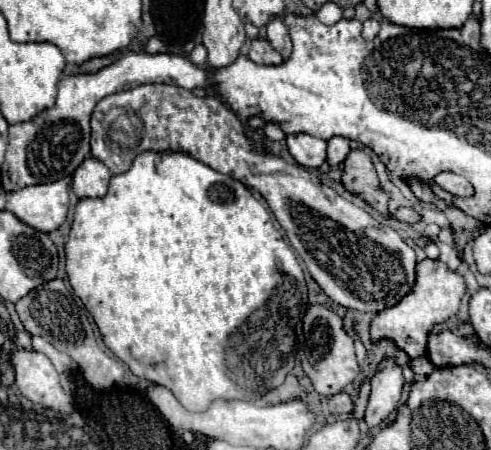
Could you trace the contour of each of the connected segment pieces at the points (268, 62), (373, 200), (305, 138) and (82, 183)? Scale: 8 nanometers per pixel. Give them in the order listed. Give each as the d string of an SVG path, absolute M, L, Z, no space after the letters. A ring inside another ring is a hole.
M260 38L252 42L248 58L252 62L258 62L260 66L278 66L278 64L284 62L282 56L270 46L270 42L268 40L260 40Z
M352 150L346 156L342 184L348 192L358 194L368 206L372 206L376 212L386 216L388 194L378 188L378 178L372 160L362 150Z
M310 134L286 136L288 152L304 168L320 168L326 160L326 142Z
M86 158L72 176L72 190L78 198L100 198L108 190L110 170L96 158Z

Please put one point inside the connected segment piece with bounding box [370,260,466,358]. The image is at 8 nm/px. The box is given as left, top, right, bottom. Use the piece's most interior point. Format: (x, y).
(437, 292)

